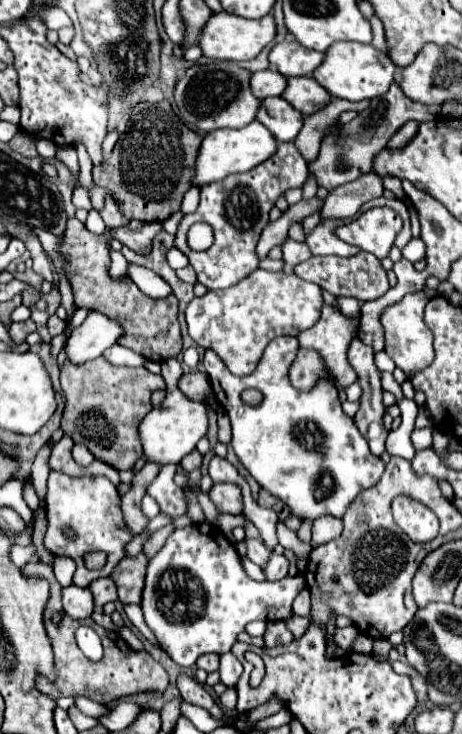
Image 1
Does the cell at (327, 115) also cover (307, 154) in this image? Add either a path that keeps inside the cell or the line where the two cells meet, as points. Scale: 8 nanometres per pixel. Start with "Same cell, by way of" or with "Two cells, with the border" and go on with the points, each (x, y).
Same cell, by way of (317, 135)

